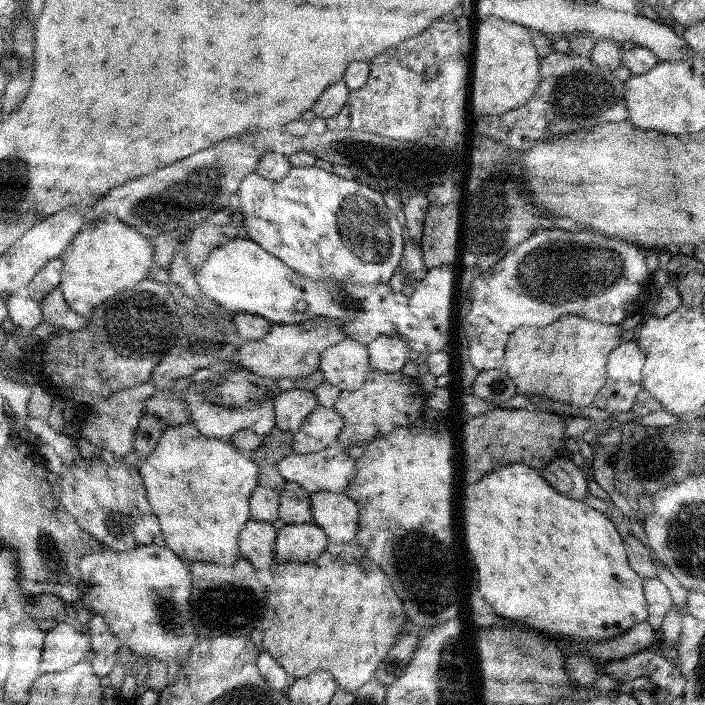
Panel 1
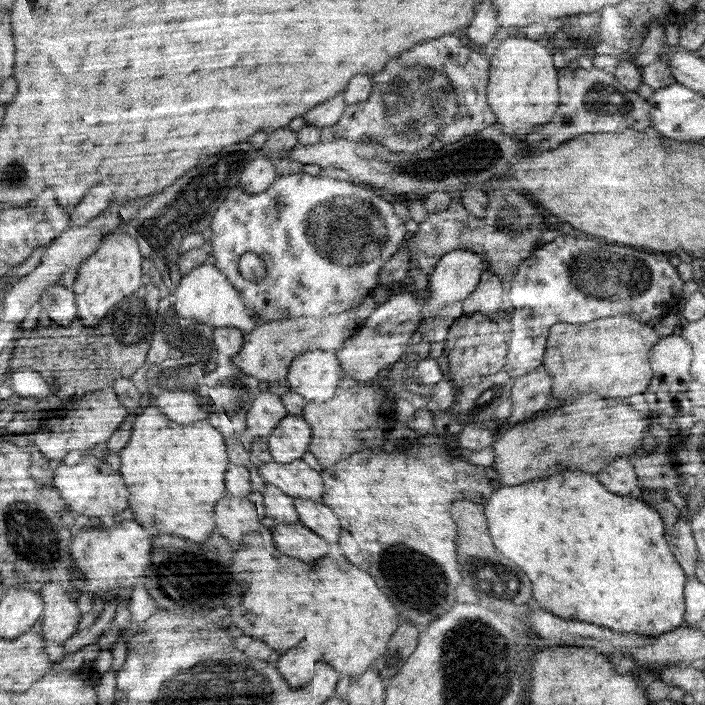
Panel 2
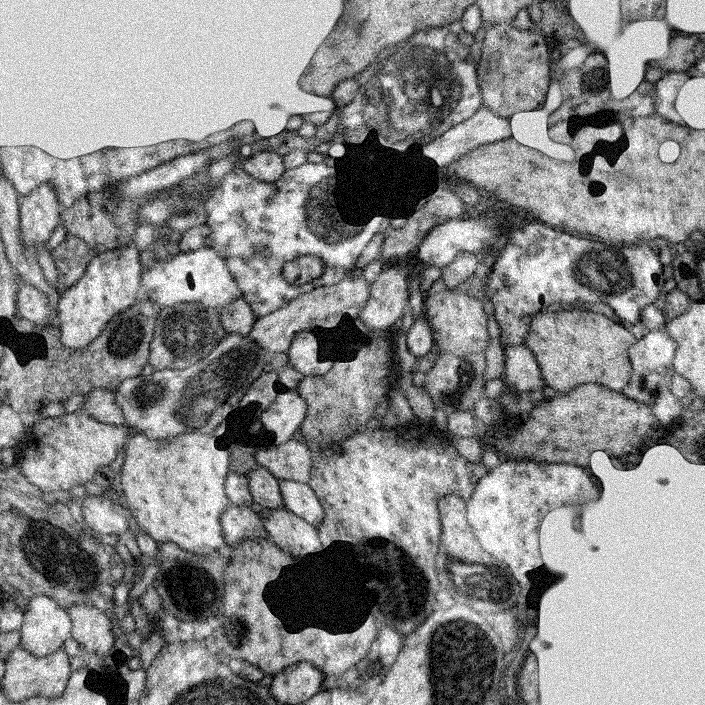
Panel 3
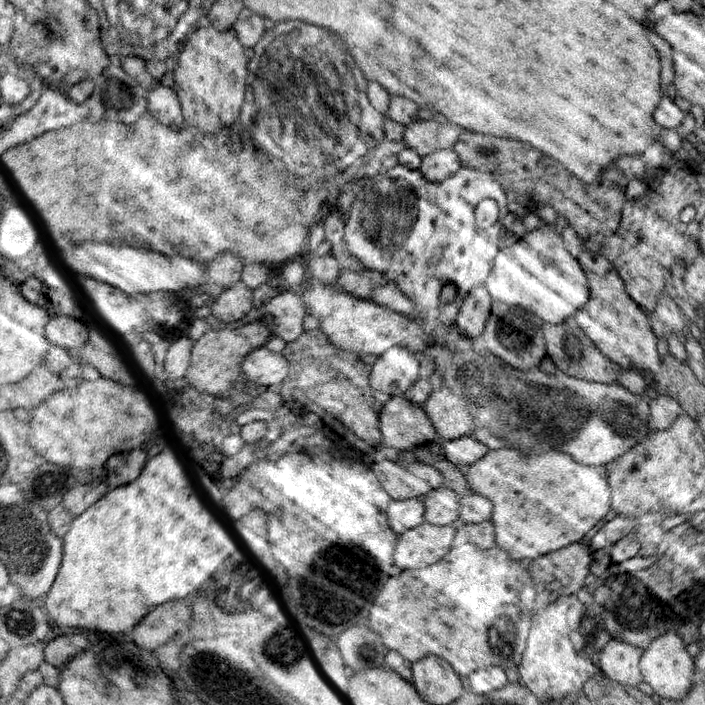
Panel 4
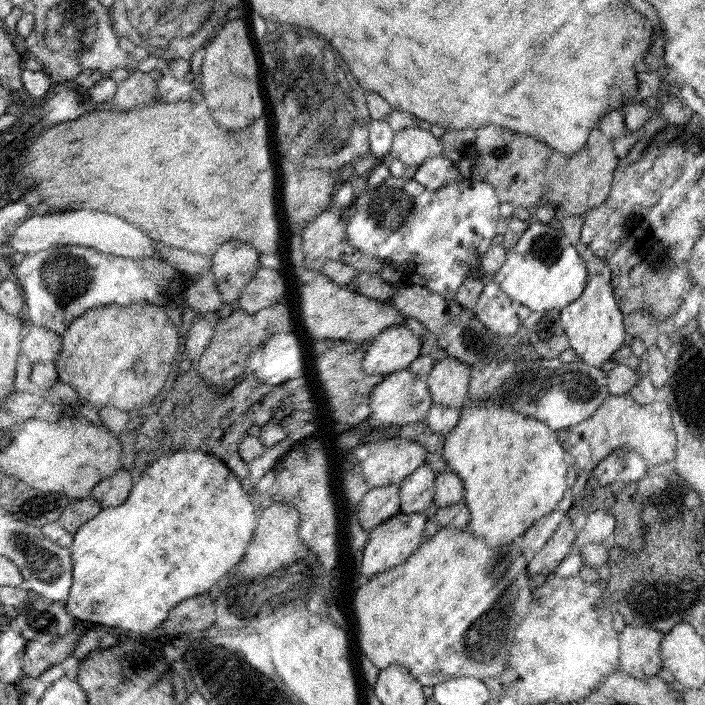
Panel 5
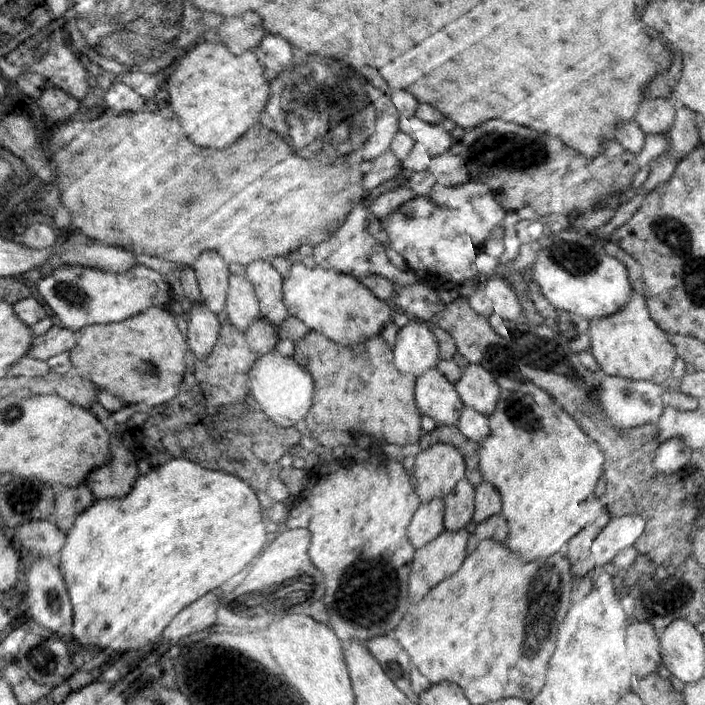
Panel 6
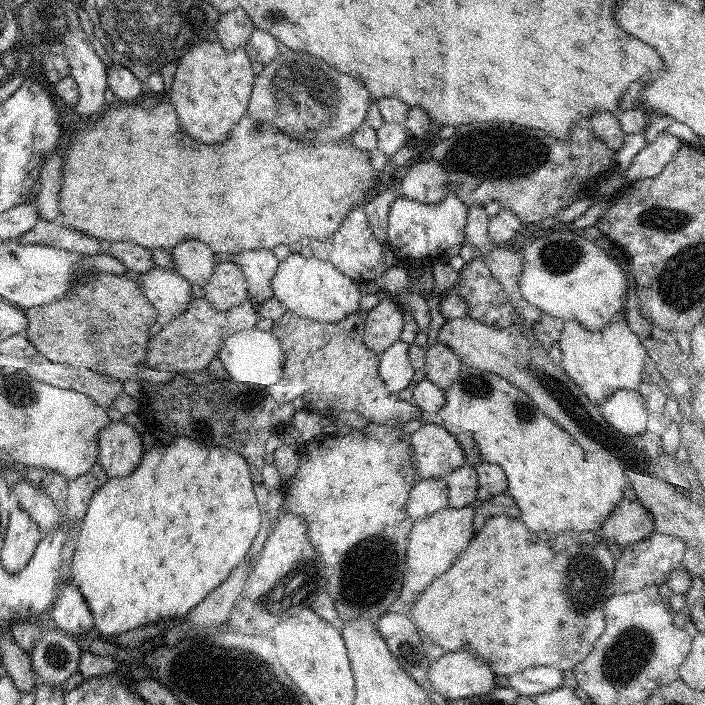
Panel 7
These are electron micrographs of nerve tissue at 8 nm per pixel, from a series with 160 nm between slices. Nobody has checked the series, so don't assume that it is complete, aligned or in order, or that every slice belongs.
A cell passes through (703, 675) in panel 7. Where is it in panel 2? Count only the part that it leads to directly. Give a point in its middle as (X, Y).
(59, 617)

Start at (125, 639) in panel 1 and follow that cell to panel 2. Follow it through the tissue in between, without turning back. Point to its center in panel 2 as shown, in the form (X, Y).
(111, 560)

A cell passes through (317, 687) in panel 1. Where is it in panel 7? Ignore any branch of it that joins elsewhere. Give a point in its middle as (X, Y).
(458, 676)

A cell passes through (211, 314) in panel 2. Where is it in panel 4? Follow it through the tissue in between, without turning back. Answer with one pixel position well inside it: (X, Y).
(543, 273)

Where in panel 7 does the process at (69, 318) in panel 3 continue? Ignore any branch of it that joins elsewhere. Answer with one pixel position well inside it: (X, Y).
(598, 363)

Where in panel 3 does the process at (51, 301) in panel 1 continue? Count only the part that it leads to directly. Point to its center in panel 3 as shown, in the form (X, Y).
(32, 305)

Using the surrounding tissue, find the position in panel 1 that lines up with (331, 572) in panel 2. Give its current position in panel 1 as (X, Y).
(333, 568)

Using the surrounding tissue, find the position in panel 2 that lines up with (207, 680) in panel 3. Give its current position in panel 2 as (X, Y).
(195, 662)

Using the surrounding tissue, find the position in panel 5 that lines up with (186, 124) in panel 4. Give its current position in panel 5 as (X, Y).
(209, 110)

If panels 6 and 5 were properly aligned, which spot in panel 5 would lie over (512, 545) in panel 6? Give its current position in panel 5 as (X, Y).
(475, 526)

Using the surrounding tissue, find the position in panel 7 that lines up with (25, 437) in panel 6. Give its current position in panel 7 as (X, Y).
(41, 422)

